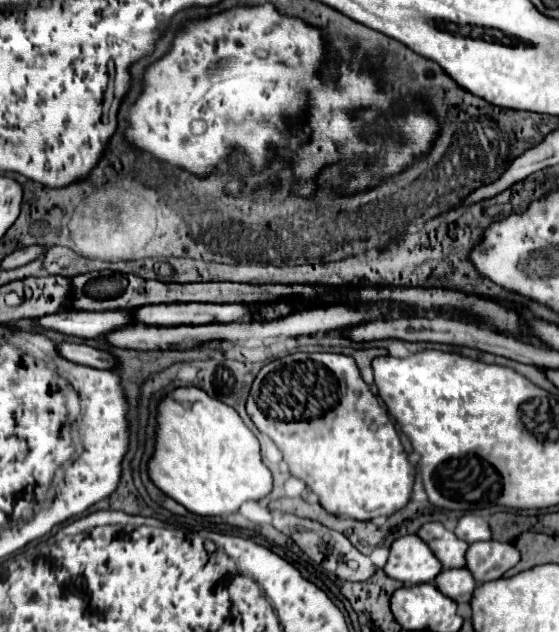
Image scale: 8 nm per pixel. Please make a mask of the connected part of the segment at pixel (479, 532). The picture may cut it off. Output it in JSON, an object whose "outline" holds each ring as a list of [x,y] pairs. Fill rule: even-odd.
{"outline":[[[466,514],[458,520],[458,526],[454,530],[454,534],[462,540],[466,540],[468,544],[478,542],[478,540],[490,540],[492,538],[492,530],[488,526],[488,522],[482,516],[476,514]]]}

